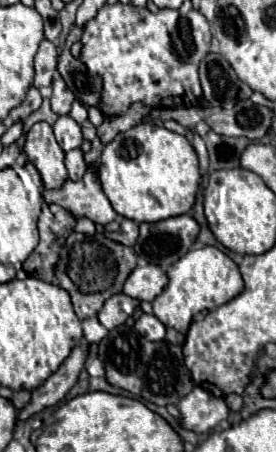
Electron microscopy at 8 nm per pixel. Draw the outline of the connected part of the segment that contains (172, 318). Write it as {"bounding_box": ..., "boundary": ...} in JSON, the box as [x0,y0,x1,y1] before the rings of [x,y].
{"bounding_box":[152,247,244,334],"boundary":[[[216,247],[188,251],[168,269],[168,285],[152,303],[152,313],[166,325],[186,334],[194,315],[202,309],[216,309],[234,299],[244,289],[238,265]]]}

